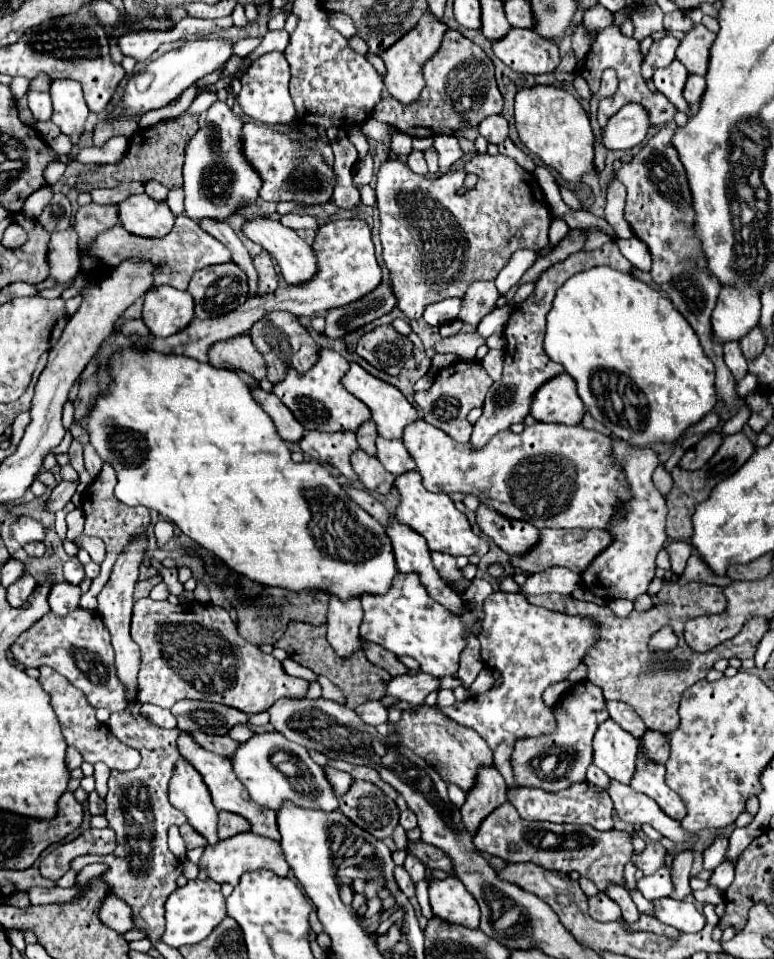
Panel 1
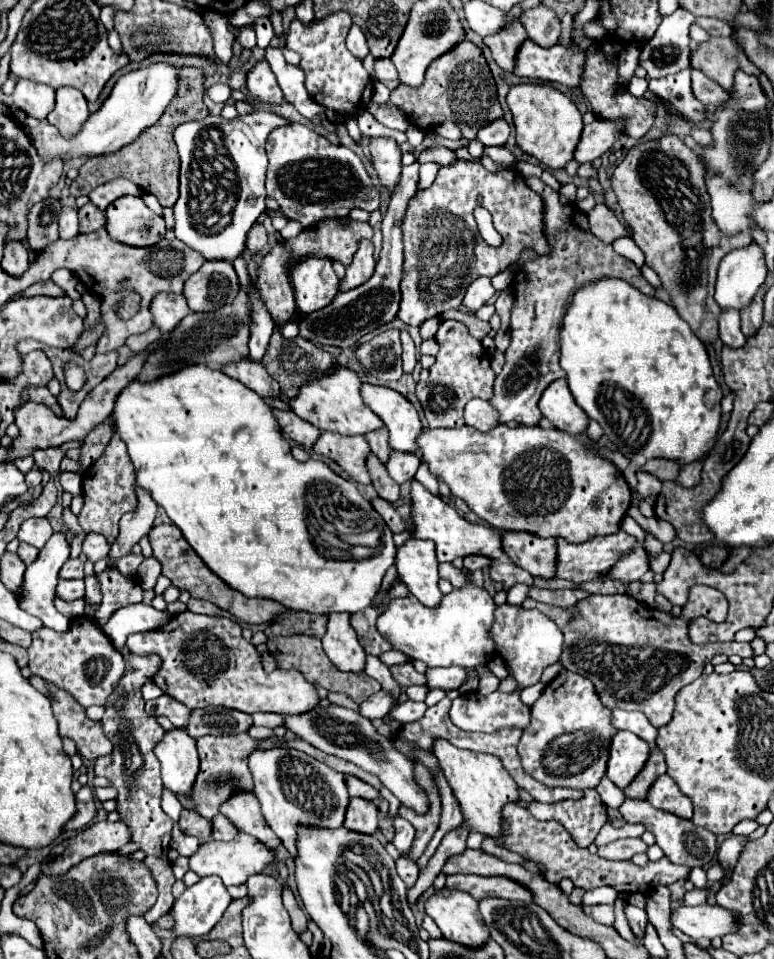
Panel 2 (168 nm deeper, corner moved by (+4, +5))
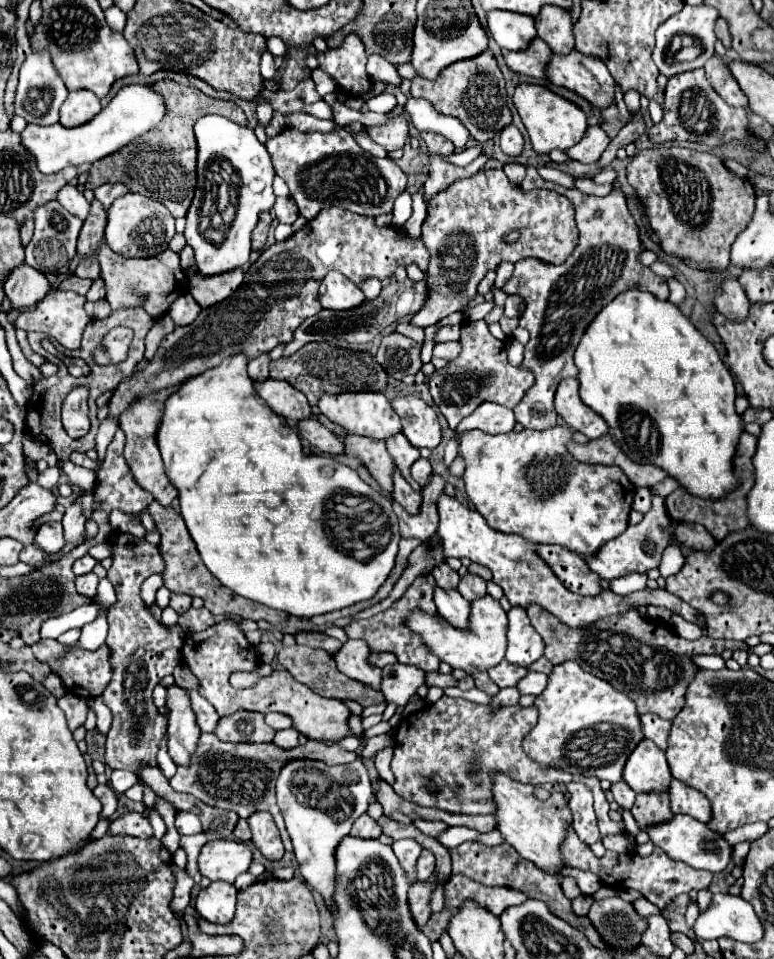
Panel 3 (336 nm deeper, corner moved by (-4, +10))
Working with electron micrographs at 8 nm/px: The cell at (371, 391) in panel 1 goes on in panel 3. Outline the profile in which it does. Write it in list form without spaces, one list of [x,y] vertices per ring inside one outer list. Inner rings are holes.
[[[408,395],[394,399],[392,407],[402,419],[402,433],[414,447],[434,449],[440,445],[442,431],[440,431],[438,415],[428,403],[424,403],[414,395]]]

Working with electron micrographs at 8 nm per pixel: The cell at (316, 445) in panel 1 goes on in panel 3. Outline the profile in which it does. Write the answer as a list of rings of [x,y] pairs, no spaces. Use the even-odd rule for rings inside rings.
[[[348,435],[344,439],[344,445],[346,445],[346,455],[362,459],[364,465],[368,467],[370,475],[376,479],[376,483],[384,491],[392,491],[392,487],[394,487],[392,485],[392,475],[396,471],[396,463],[390,457],[384,441],[366,439],[366,437],[358,437],[358,435]]]

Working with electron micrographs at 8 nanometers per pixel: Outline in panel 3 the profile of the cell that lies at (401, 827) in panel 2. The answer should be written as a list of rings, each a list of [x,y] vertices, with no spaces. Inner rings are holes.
[[[400,839],[400,841],[392,843],[392,851],[394,851],[394,855],[398,857],[398,861],[400,861],[402,869],[404,869],[408,883],[414,885],[418,881],[416,861],[418,861],[418,855],[420,855],[422,847],[414,839]]]

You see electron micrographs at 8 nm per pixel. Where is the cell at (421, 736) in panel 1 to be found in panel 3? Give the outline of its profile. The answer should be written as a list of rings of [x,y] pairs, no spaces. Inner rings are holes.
[[[498,773],[494,775],[492,791],[494,803],[498,807],[498,811],[494,813],[498,821],[498,831],[504,835],[506,843],[512,845],[526,861],[534,863],[544,873],[560,875],[560,871],[566,867],[560,845],[564,843],[566,831],[572,825],[572,813],[564,799],[564,793],[560,791],[560,785],[546,783],[546,787],[534,787]]]

